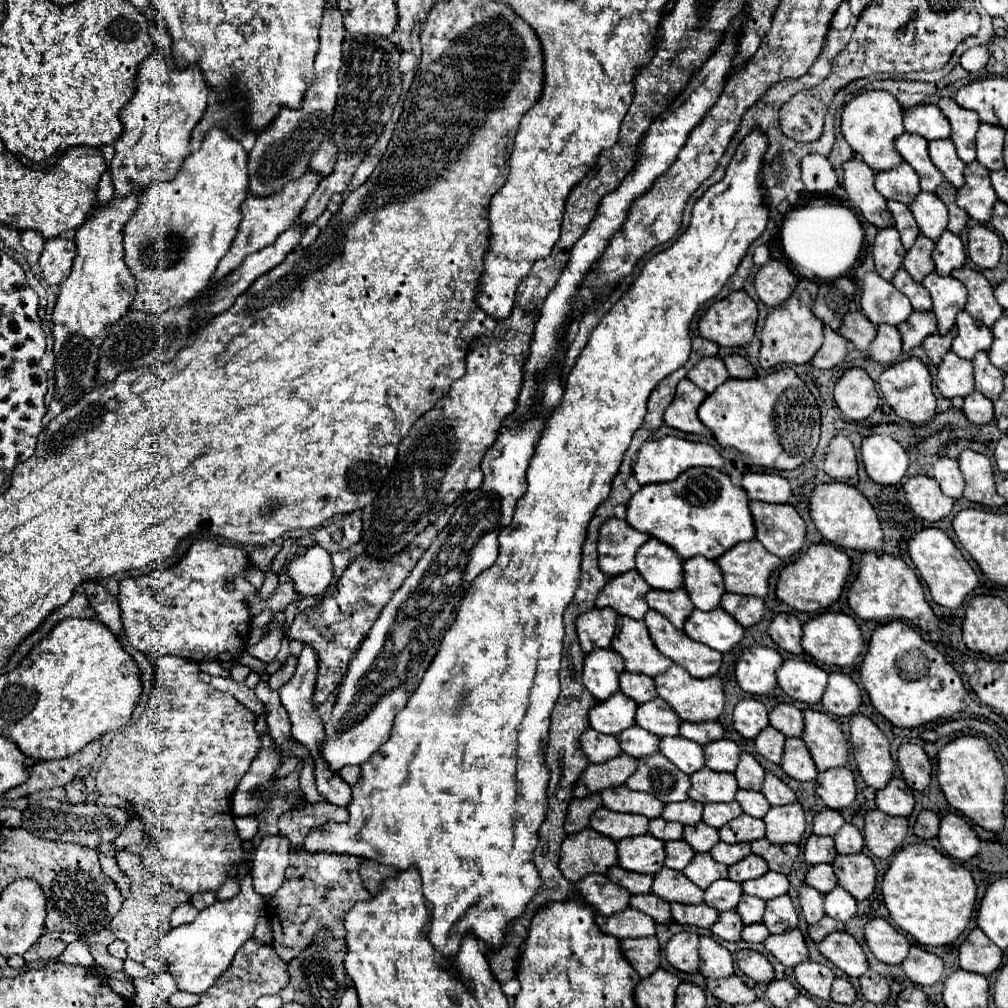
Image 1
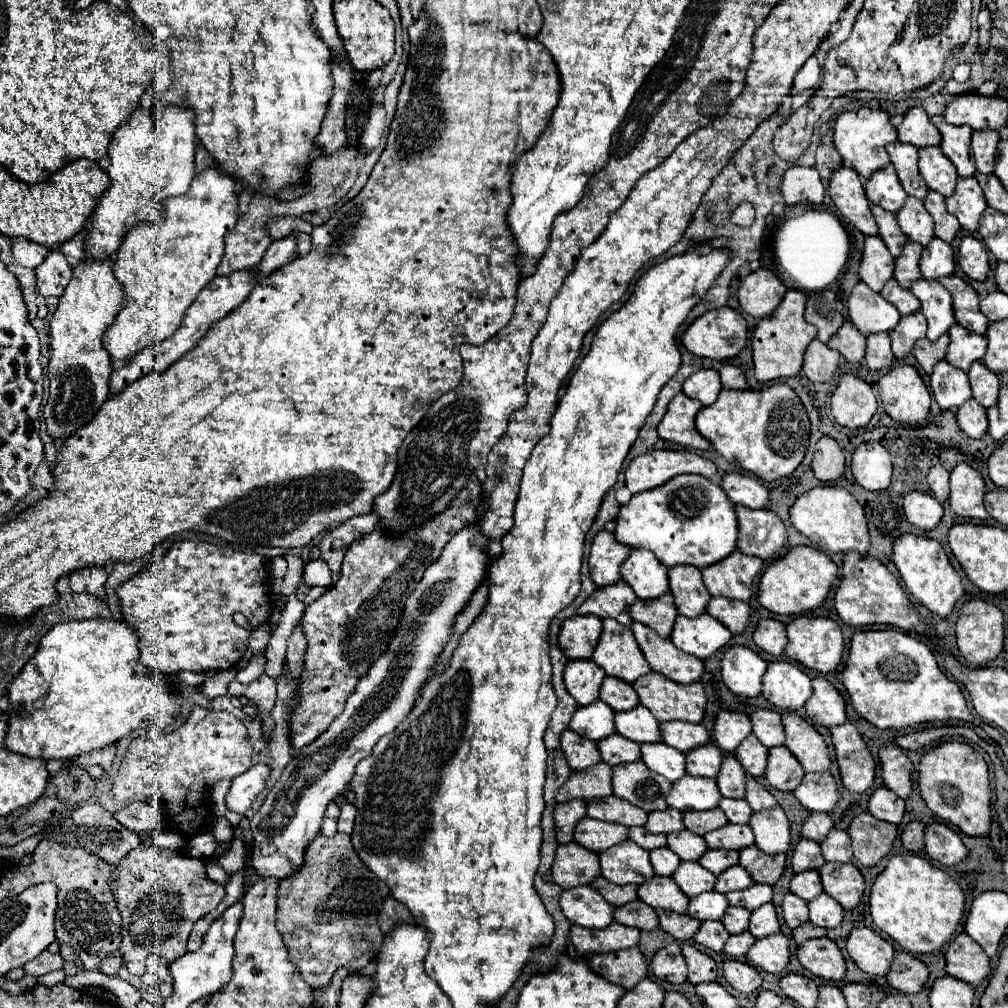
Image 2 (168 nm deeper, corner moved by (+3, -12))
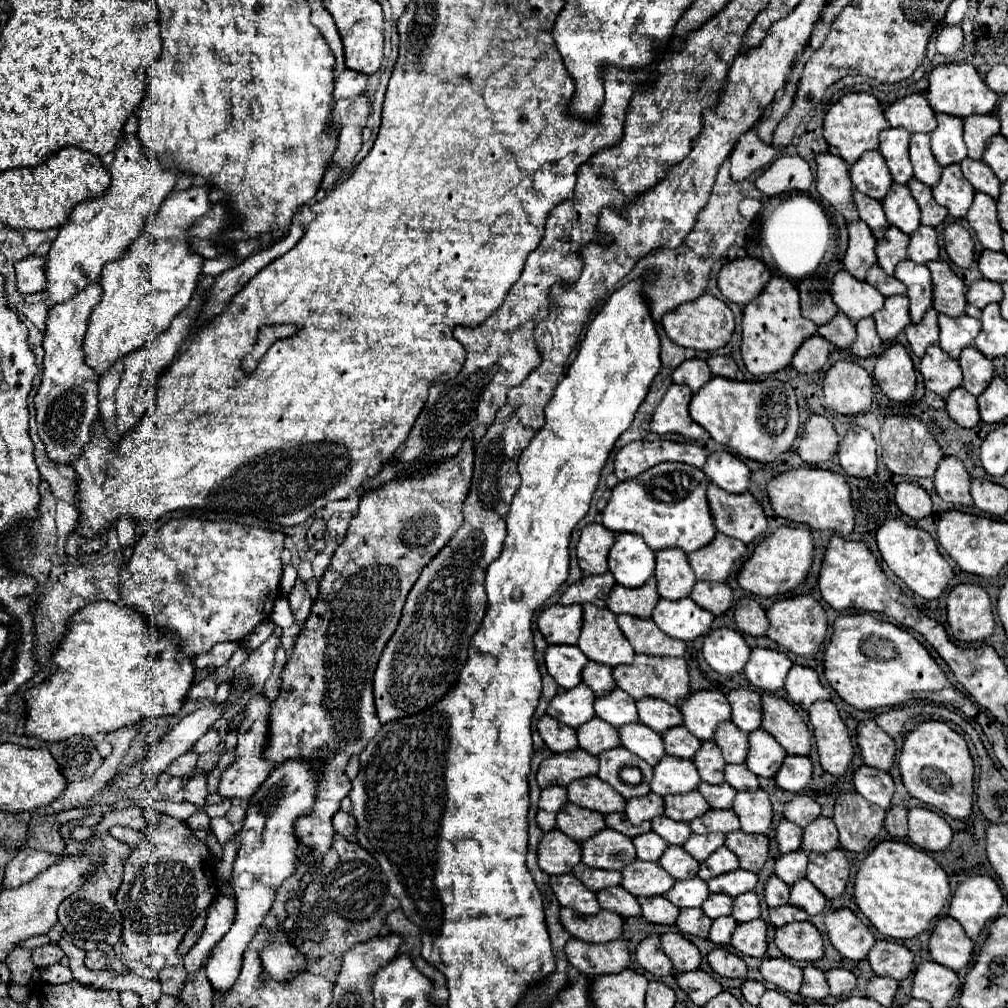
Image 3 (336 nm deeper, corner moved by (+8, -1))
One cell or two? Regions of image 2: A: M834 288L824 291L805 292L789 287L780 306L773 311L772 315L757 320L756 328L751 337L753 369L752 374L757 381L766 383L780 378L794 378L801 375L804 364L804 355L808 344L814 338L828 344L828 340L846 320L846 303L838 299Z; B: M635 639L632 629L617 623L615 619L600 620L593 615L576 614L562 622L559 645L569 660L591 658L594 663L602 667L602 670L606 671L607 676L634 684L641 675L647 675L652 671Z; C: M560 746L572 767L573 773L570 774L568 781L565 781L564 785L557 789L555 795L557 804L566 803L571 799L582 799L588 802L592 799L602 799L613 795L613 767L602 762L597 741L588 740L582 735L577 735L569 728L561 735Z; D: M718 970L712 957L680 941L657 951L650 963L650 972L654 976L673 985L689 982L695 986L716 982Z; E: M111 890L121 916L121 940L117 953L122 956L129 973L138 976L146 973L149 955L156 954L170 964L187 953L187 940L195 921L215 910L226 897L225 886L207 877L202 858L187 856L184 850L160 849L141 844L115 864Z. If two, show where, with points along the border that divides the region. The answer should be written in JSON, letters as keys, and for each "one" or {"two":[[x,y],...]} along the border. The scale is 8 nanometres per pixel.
{"A":{"two":[[807,294],[804,319],[815,327],[817,337]]},"B":{"two":[[602,620],[599,640],[591,657]]},"C":{"two":[[601,762],[597,762],[588,768],[573,771]]},"D":{"two":[[682,943],[680,949],[687,967],[687,981]]},"E":"one"}

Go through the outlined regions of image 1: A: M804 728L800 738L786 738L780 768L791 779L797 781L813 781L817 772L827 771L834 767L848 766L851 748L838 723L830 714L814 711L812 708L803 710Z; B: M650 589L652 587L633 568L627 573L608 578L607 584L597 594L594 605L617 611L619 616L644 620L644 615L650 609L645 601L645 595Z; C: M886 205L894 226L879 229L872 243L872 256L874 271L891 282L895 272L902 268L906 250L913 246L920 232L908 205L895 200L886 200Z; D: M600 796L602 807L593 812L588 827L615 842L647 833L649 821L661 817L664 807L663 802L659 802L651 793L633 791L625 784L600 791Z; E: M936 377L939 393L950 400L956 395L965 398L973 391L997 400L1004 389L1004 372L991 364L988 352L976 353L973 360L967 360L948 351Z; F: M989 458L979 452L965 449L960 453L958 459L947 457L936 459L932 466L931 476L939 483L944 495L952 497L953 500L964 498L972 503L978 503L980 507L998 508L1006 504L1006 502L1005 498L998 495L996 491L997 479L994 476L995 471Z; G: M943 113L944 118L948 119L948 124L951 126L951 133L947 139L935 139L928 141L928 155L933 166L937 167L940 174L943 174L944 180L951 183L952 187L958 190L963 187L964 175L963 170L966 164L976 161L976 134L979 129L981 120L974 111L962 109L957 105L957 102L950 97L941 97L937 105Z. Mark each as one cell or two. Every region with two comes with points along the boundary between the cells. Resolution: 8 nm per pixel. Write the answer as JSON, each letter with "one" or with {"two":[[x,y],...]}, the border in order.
{"A":{"two":[[799,738],[806,746],[818,771]]},"B":"one","C":{"two":[[894,226],[899,236],[899,242],[905,250]]},"D":{"two":[[602,807],[604,806],[614,811],[644,815],[649,820]]},"E":{"two":[[972,360],[973,375],[975,390]]},"F":{"two":[[958,459],[958,468],[964,481],[962,497]]},"G":{"two":[[947,138],[955,147],[956,155],[965,164]]}}

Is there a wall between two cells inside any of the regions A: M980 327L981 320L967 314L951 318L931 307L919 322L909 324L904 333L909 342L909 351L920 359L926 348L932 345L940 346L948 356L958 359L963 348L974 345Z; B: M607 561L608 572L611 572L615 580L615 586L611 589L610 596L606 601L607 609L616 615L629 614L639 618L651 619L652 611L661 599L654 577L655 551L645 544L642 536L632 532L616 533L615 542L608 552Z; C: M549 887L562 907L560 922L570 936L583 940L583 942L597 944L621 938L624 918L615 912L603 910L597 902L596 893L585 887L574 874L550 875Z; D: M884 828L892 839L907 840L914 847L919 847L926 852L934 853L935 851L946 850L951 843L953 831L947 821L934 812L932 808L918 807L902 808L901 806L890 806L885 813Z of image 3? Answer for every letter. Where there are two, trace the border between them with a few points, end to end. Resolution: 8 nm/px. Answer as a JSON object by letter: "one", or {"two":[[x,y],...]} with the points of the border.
{"A":{"two":[[938,313],[938,329],[938,344]]},"B":{"two":[[653,577],[649,577],[642,584],[631,587],[615,583]]},"C":{"two":[[562,907],[570,907],[585,915],[595,913],[601,909]]},"D":{"two":[[908,810],[906,812],[907,839]]}}

